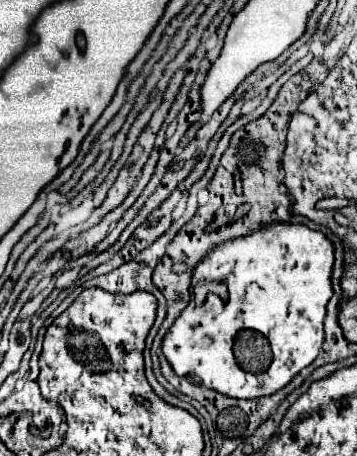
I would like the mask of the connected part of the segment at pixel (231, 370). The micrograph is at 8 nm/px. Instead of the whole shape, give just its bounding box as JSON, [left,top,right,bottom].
[163,223,335,399]

